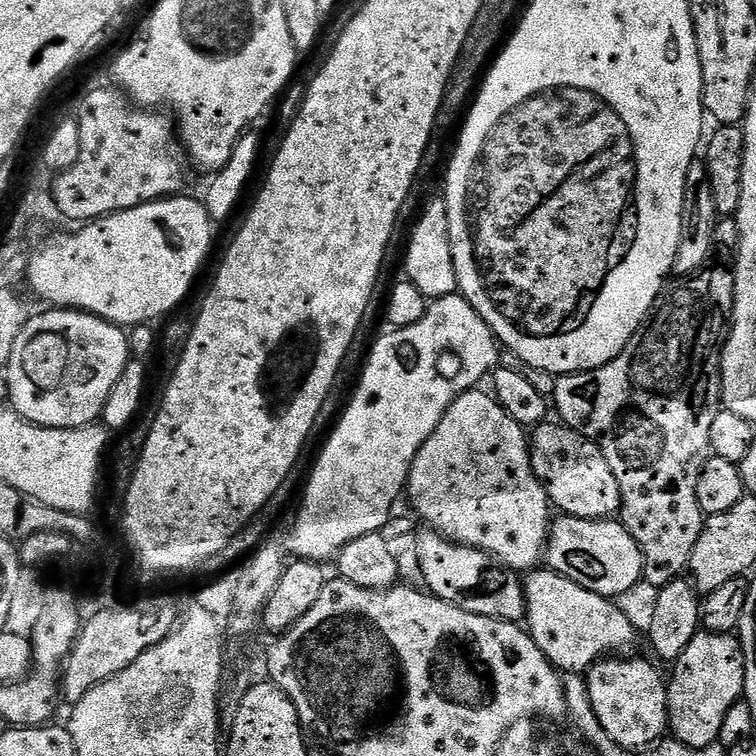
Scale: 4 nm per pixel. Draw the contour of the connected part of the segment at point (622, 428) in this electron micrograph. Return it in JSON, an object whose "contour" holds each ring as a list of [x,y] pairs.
{"contour":[[[705,266],[699,272],[691,276],[681,276],[673,279],[660,293],[656,304],[648,312],[644,324],[630,338],[630,342],[618,353],[609,364],[595,368],[589,372],[570,372],[567,376],[561,376],[556,381],[554,393],[554,412],[568,428],[574,429],[582,434],[590,442],[602,450],[602,458],[610,462],[610,470],[614,470],[614,478],[618,478],[620,487],[620,510],[618,519],[624,528],[638,542],[638,546],[644,555],[644,575],[642,580],[652,583],[654,587],[661,589],[675,580],[681,579],[688,572],[690,554],[698,542],[698,538],[704,532],[706,517],[698,506],[698,474],[702,474],[702,466],[706,466],[708,457],[712,455],[710,446],[710,425],[714,423],[714,414],[722,410],[722,393],[720,391],[720,353],[723,349],[725,339],[728,335],[730,321],[732,318],[732,298],[736,294],[736,278],[731,271],[724,268],[712,268]]]}

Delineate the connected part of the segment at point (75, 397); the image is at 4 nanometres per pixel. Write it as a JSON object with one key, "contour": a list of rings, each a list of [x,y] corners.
{"contour":[[[53,307],[51,310],[44,310],[41,316],[34,315],[24,325],[24,328],[17,336],[10,358],[6,365],[6,375],[8,378],[8,399],[12,411],[17,412],[23,420],[29,420],[31,424],[37,424],[43,428],[84,428],[87,424],[95,424],[103,417],[106,398],[110,398],[110,390],[122,378],[122,370],[126,370],[130,353],[128,348],[128,337],[125,329],[118,324],[111,324],[109,320],[104,320],[100,316],[94,316],[91,312],[82,312],[71,308]]]}

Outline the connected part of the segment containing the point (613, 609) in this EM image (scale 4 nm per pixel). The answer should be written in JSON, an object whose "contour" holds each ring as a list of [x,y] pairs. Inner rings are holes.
{"contour":[[[532,570],[524,580],[526,631],[561,673],[587,673],[605,654],[620,654],[638,637],[630,618],[609,597],[599,596],[551,570]]]}

